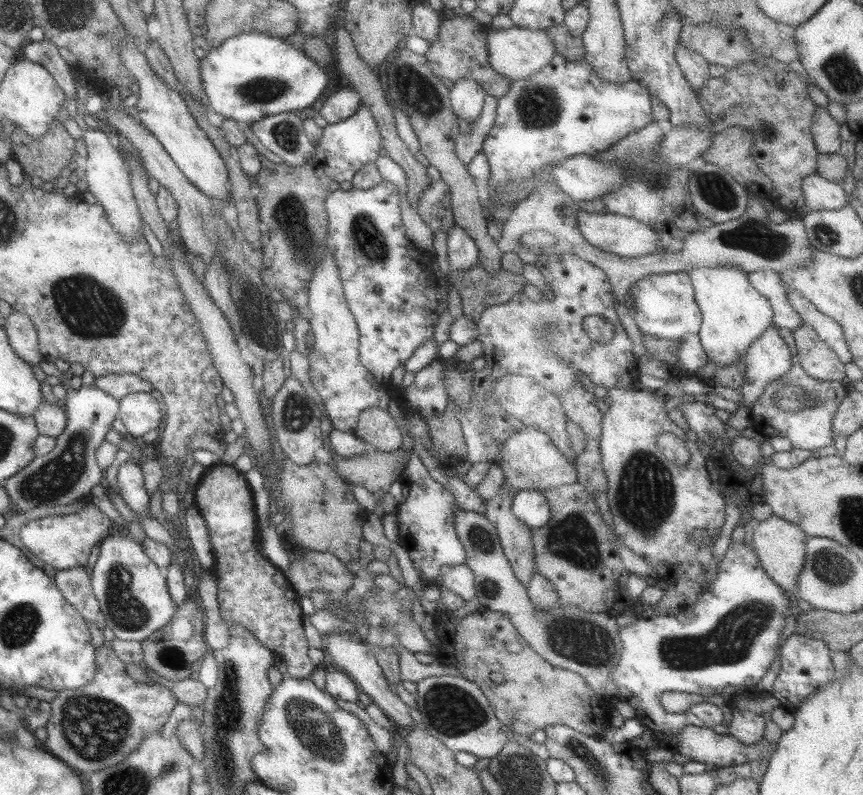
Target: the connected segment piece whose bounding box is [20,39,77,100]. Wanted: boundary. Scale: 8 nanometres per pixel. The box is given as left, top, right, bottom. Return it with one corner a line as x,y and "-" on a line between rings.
44,39
41,41
27,40
20,49
20,56
43,66
55,79
59,88
65,92
66,100
69,98
76,100
75,79
71,75
73,68
65,63
57,49
57,46

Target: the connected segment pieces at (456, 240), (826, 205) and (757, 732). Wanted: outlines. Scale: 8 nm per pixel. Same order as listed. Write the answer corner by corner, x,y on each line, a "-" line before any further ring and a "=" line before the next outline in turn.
459,226
447,233
447,263
451,271
467,271
478,264
477,246
=
817,174
801,180
801,193
805,205
798,211
804,214
811,210
840,210
846,204
845,190
842,190
841,184
825,180
=
731,708
732,720
729,723
729,734
742,746
749,747
755,745
763,738
764,720
760,715
749,710
738,710

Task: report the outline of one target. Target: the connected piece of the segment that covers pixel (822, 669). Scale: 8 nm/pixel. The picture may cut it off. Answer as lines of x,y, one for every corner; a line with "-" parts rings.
801,634
789,635
779,648
780,670
771,688
771,696
776,699
777,705
794,711
807,696
815,693
819,686
833,682
836,674
833,671
830,653
823,641

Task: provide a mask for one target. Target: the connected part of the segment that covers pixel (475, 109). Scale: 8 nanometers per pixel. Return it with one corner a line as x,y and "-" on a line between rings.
461,78
452,84
448,95
455,120
465,119
467,123
473,124
473,119
481,113
486,95
481,85
473,79

